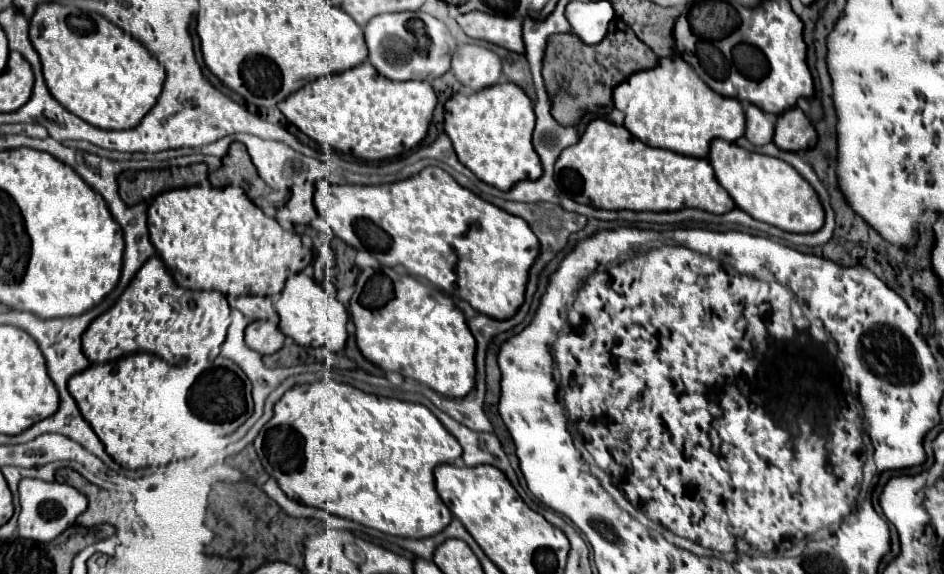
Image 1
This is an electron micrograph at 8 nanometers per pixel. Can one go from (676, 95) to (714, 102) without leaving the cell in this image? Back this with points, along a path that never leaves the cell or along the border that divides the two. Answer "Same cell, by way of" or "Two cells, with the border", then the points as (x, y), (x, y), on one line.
Same cell, by way of (711, 105)

